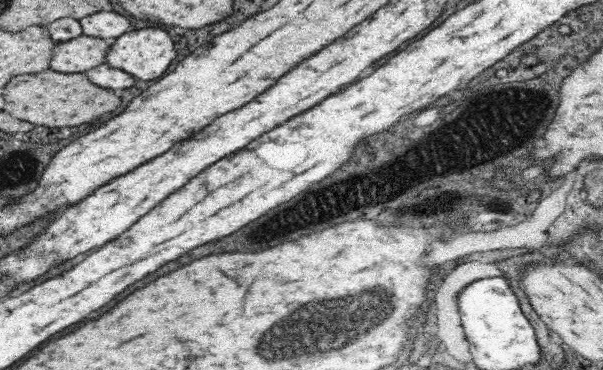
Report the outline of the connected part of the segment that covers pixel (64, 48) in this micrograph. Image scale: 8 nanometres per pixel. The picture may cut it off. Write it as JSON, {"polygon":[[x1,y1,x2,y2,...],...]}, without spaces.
{"polygon":[[82,35,70,41,55,44,54,55,50,59,50,69,56,73,82,73,88,71,92,67,98,67,102,63,106,63,106,53,114,43,106,43,106,39,88,37]]}

